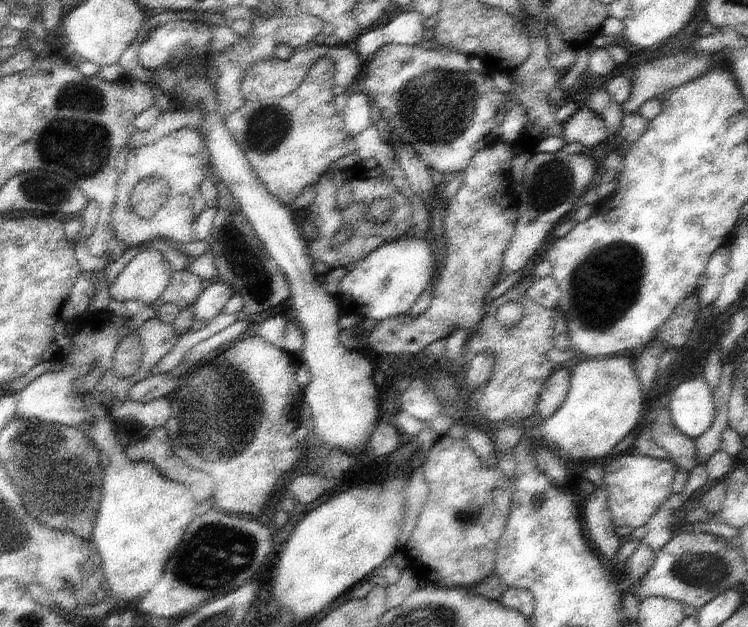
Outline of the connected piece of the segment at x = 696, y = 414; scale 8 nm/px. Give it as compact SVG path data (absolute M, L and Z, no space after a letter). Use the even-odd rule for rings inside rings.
M703 378L681 382L669 396L671 420L691 440L703 436L715 422L715 392L707 388L707 382Z

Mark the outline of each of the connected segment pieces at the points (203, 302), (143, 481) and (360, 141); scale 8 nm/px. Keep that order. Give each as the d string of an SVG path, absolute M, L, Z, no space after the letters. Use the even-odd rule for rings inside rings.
M217 278L217 282L213 282L213 284L209 282L205 292L193 304L193 308L195 308L193 320L205 320L209 324L219 312L223 312L223 308L231 300L231 296L235 296L233 286L227 284L225 280Z
M85 396L87 408L91 410L91 414L95 416L95 434L93 434L93 442L97 444L97 448L101 452L105 452L109 456L109 466L103 470L103 494L101 494L101 504L97 510L97 518L95 518L95 528L93 528L93 538L91 542L97 548L97 554L101 558L101 574L105 576L105 582L109 584L109 592L115 596L115 600L119 604L127 604L129 600L141 600L143 596L147 596L147 592L151 592L151 588L155 588L155 584L159 584L165 576L165 566L171 560L173 552L179 548L179 544L183 542L183 534L187 530L187 526L191 524L191 520L195 518L195 498L191 494L191 490L185 484L173 482L169 478L165 478L153 464L149 462L129 462L125 458L125 446L121 446L115 440L115 434L119 432L121 426L117 426L117 422L113 422L113 418L109 416L107 408L95 404L91 400L91 396Z
M369 126L363 134L355 136L355 150L361 156L361 162L365 162L367 158L375 158L377 164L383 168L383 172L393 180L393 184L397 186L397 192L401 196L409 196L411 204L413 204L413 228L415 228L415 238L425 240L425 236L429 234L431 228L431 218L429 212L425 210L425 202L421 198L417 198L411 188L409 188L409 180L405 170L399 166L395 150L389 142L381 142L377 136L377 128Z

